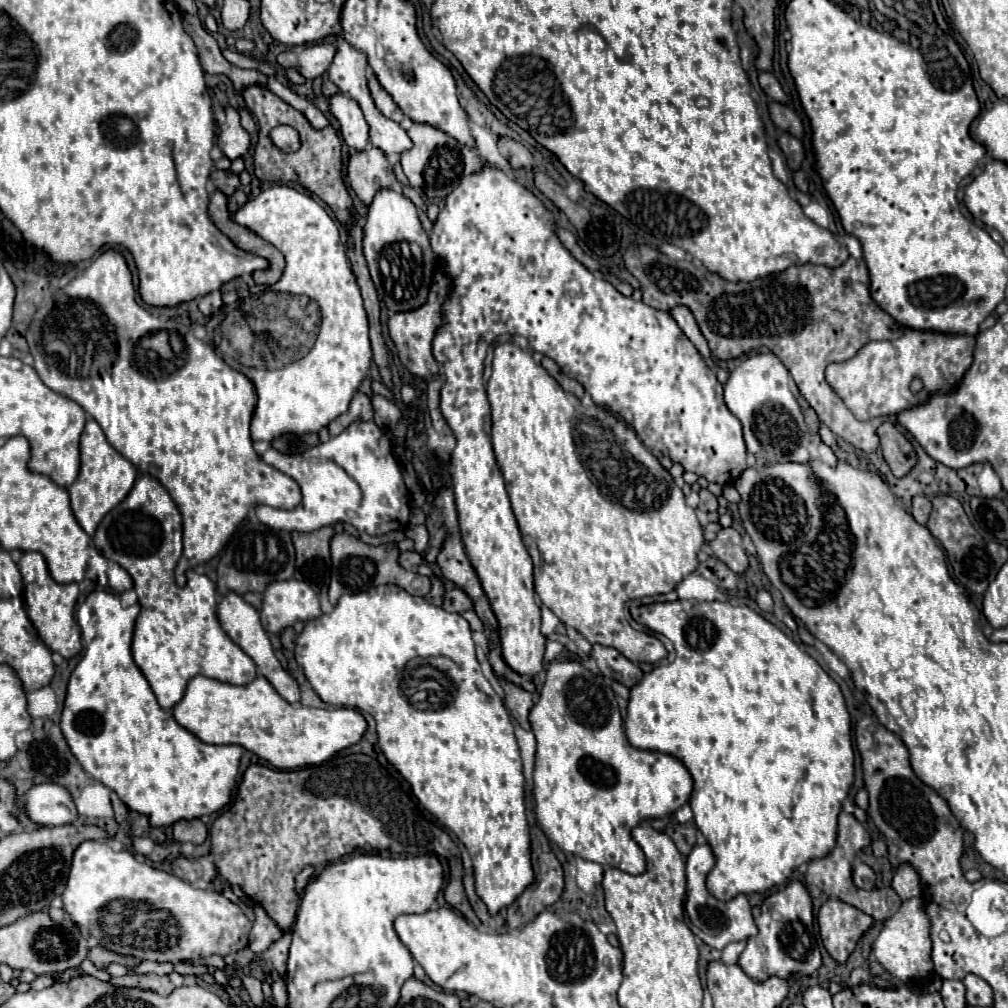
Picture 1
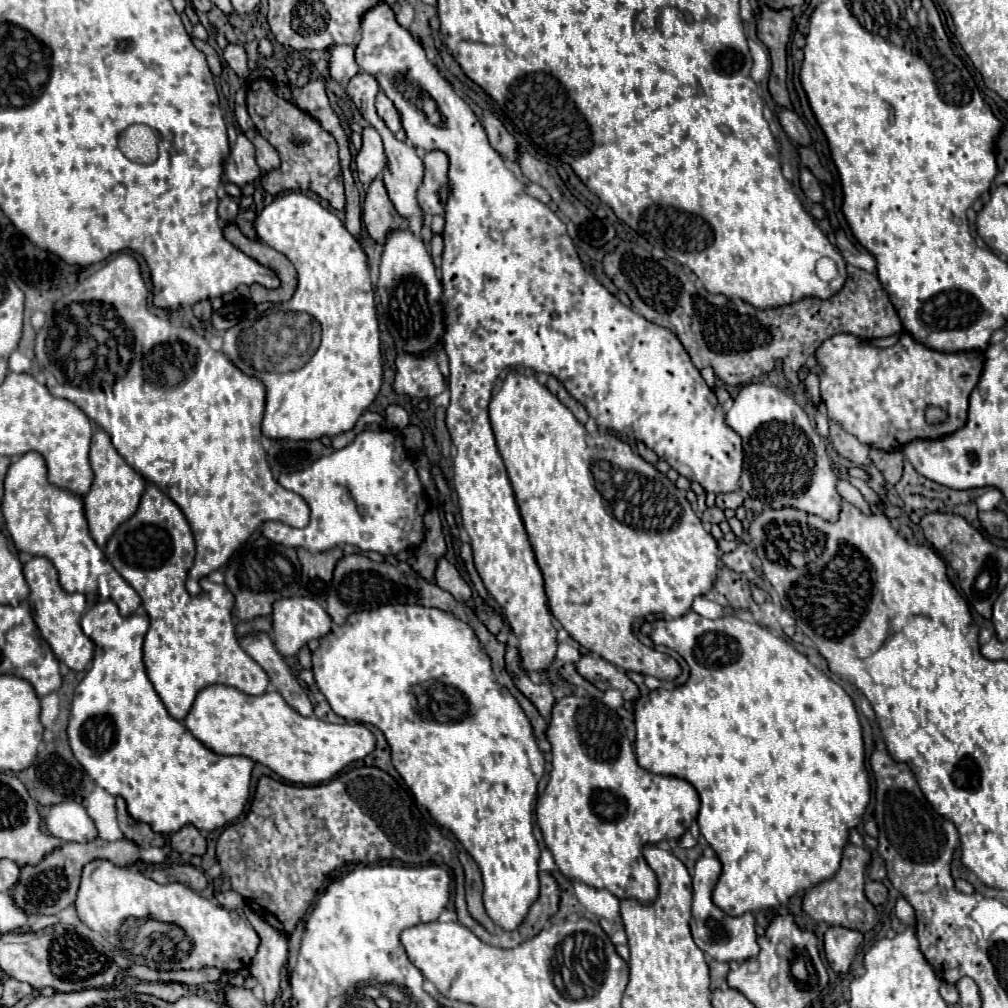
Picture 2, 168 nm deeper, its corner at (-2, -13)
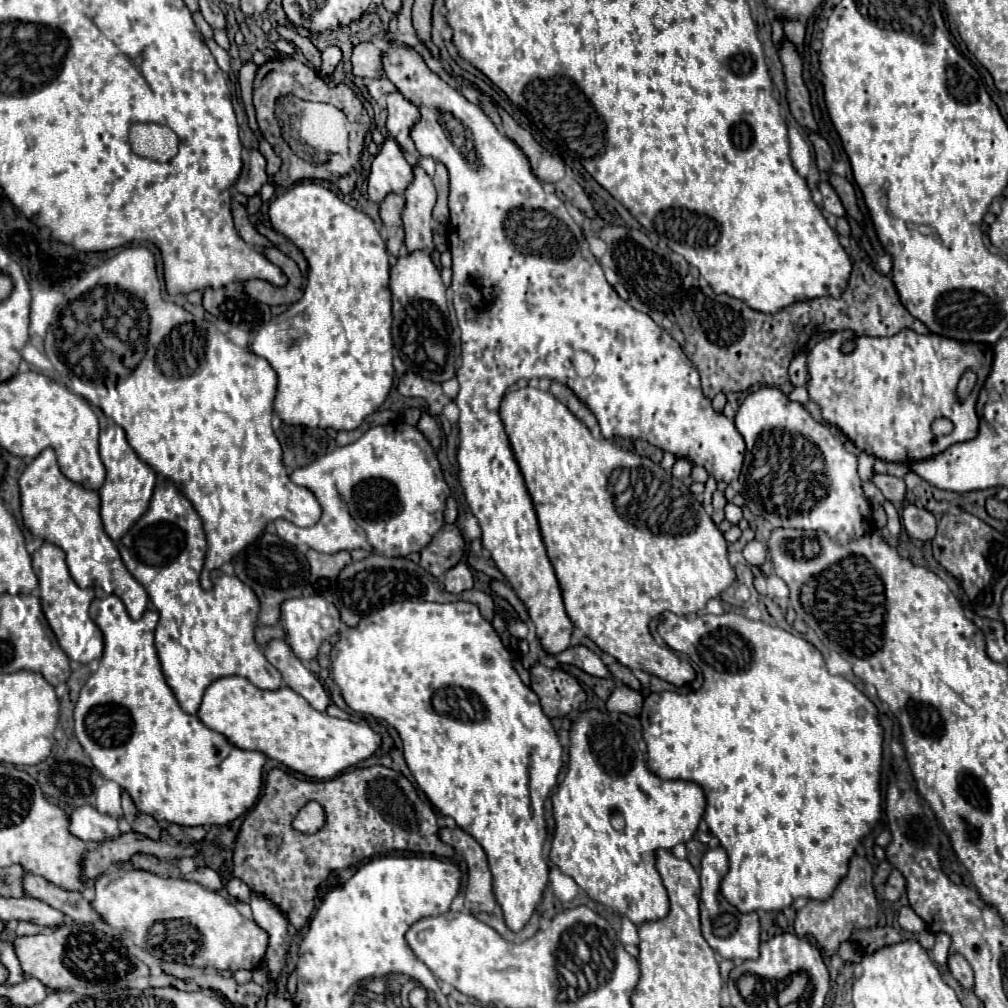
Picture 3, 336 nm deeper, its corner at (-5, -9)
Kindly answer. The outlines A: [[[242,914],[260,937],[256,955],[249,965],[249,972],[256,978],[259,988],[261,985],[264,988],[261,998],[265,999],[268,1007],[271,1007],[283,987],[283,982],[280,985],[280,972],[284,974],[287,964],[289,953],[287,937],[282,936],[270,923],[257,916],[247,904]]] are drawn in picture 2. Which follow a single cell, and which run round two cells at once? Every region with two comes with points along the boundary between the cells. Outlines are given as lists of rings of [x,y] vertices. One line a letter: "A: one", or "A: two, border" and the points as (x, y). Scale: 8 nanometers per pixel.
A: one

